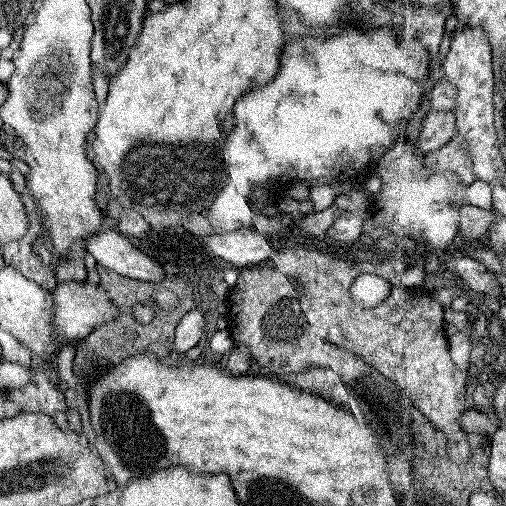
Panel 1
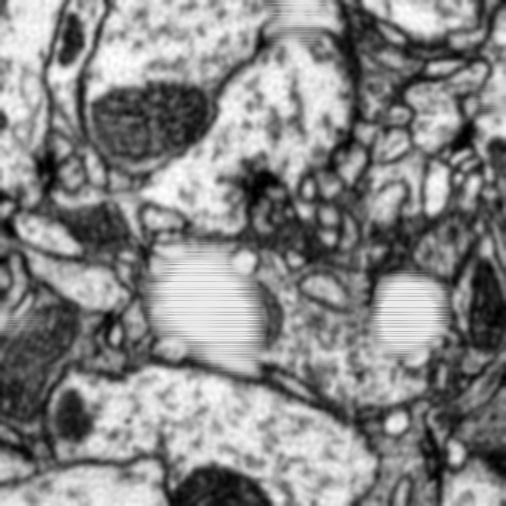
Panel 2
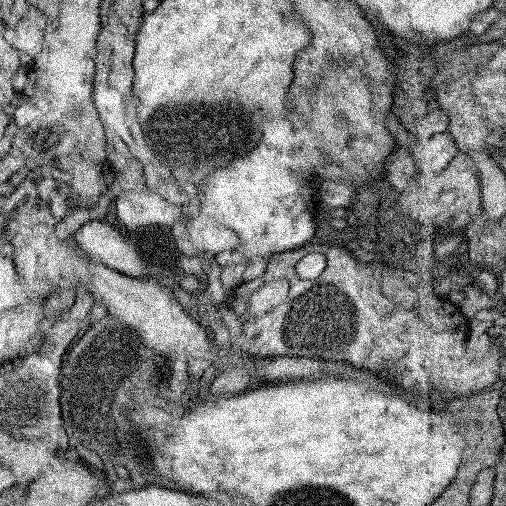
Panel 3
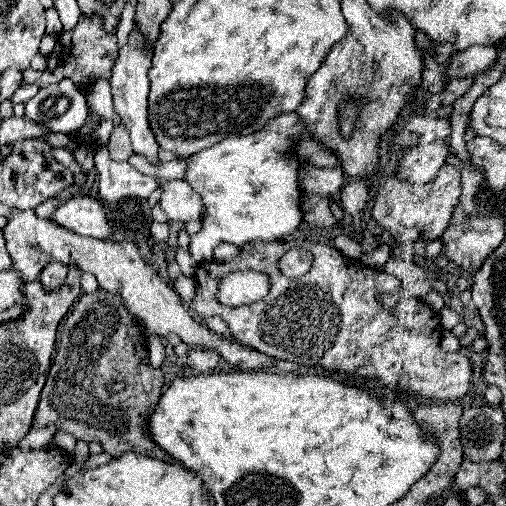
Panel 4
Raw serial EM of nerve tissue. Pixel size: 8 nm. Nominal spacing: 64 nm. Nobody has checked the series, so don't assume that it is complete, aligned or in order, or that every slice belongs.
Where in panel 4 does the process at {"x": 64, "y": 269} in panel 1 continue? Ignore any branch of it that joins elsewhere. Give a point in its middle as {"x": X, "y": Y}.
{"x": 53, "y": 277}

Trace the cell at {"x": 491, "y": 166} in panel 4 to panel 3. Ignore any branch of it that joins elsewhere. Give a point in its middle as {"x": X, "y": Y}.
{"x": 502, "y": 147}

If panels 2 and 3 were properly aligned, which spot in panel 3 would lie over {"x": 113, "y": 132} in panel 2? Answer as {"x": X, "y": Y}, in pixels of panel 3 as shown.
{"x": 164, "y": 148}

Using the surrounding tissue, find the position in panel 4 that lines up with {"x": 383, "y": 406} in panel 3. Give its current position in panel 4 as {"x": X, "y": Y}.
{"x": 343, "y": 408}

